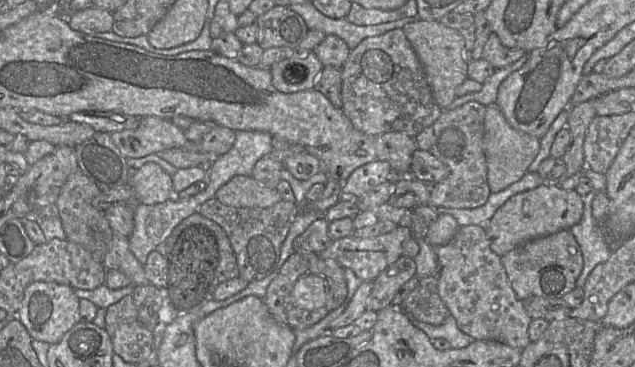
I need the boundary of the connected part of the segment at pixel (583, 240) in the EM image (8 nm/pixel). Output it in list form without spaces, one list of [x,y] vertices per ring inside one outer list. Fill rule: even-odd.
[[[592,189],[583,196],[583,217],[578,224],[570,228],[583,255],[583,268],[576,281],[576,286],[582,288],[593,268],[605,262],[611,255],[604,228],[596,222],[592,215],[592,202],[596,193],[597,191]]]

